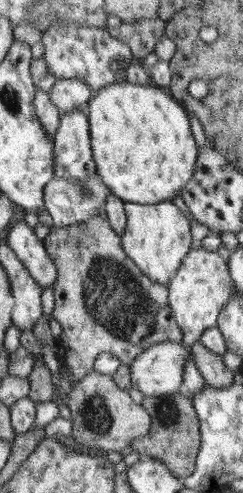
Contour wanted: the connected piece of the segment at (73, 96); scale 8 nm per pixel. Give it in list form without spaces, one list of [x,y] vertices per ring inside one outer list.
[[[65,78],[57,80],[55,87],[50,90],[53,104],[63,114],[83,110],[89,112],[90,100],[93,98],[93,90],[85,80],[79,78]]]

